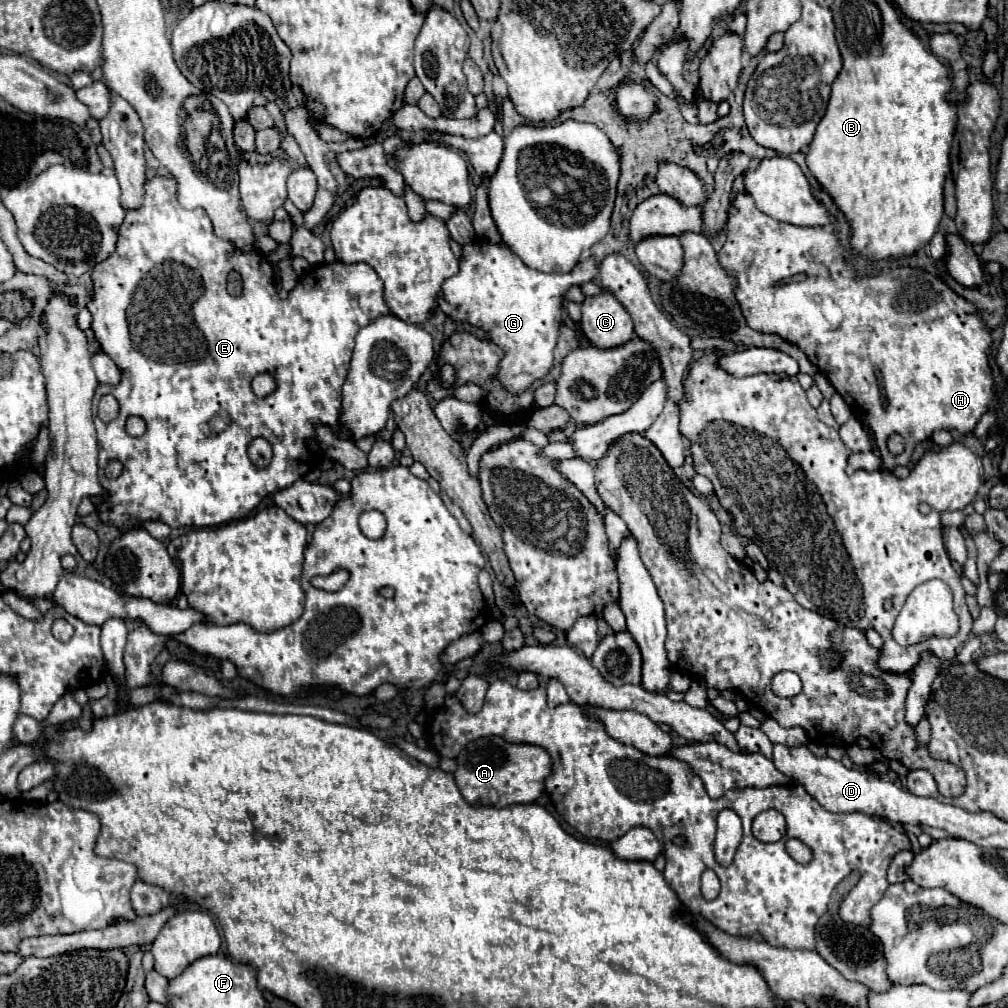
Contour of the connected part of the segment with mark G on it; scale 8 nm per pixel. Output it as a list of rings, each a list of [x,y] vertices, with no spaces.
[[[480,238],[464,246],[460,272],[444,282],[438,304],[440,310],[454,320],[480,326],[488,338],[504,350],[504,358],[498,364],[498,382],[508,392],[522,394],[552,368],[552,350],[558,340],[560,310],[566,290],[594,280],[596,274],[598,266],[594,258],[578,262],[566,274],[544,274],[528,268],[508,246],[496,246]]]

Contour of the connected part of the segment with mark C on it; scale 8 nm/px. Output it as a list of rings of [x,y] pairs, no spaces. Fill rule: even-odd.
[[[608,290],[582,302],[582,330],[594,346],[620,346],[634,336],[630,314]]]

